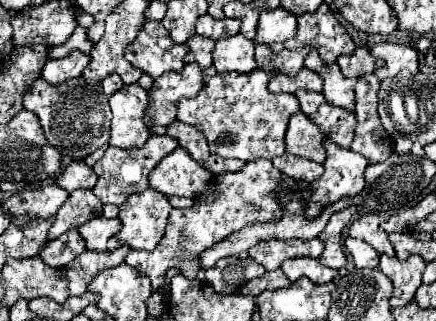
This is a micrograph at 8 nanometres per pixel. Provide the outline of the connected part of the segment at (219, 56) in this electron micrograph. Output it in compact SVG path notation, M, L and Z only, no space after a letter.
M241 34L217 40L213 48L213 66L217 72L253 72L257 68L253 50L253 40L247 40Z

